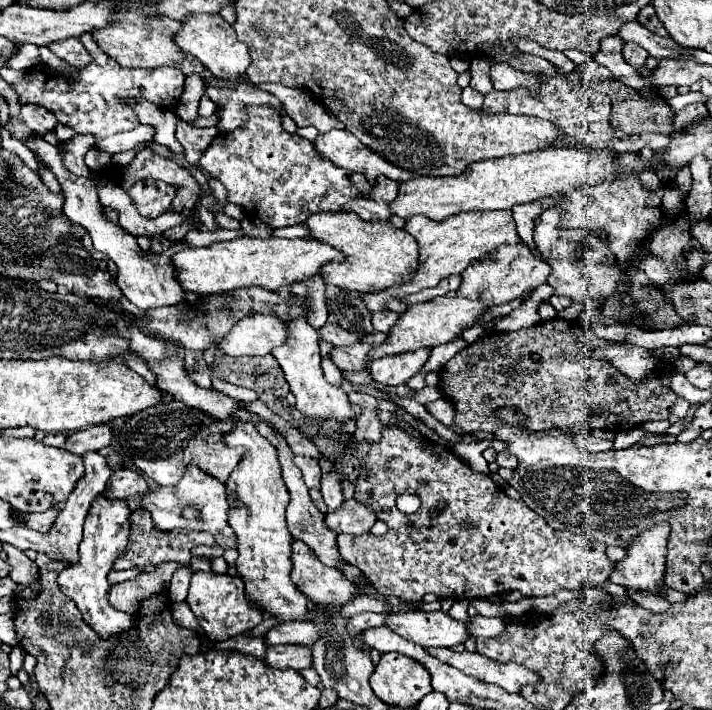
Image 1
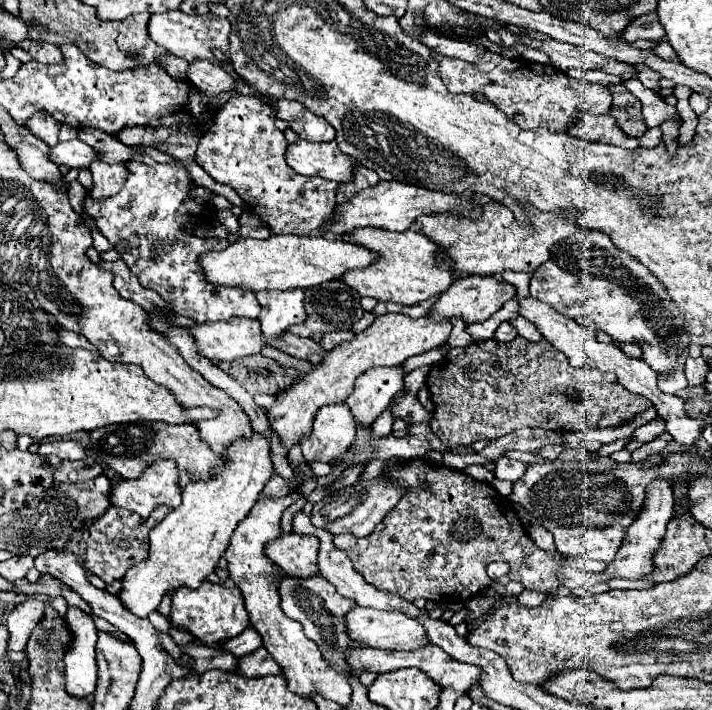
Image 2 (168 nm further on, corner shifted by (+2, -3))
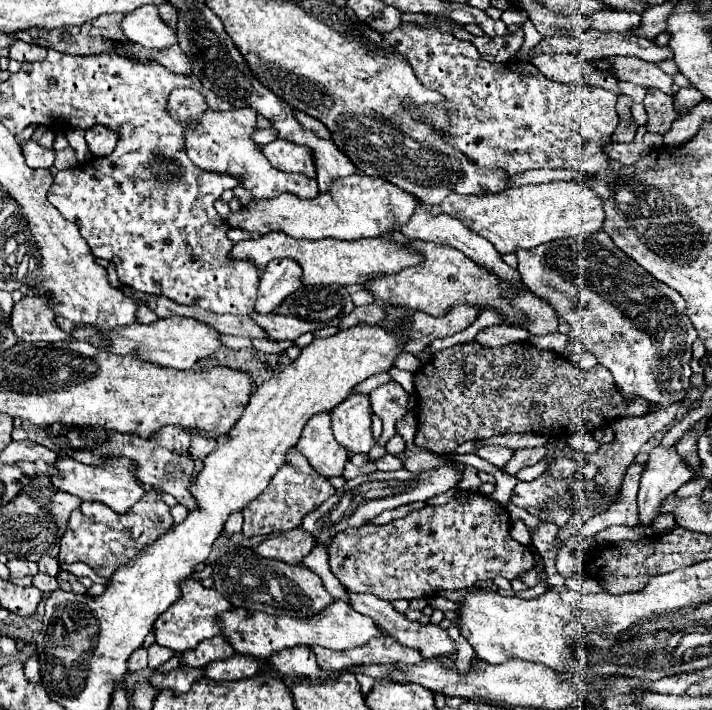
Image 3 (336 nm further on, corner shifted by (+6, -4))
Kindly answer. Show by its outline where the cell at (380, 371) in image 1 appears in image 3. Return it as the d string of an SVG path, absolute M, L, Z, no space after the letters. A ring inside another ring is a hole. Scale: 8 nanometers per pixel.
M356 392L332 410L332 430L336 440L350 452L370 452L376 444L372 438L370 396Z

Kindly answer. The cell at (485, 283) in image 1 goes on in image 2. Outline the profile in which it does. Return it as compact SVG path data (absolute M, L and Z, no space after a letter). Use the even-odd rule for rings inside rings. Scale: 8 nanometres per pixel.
M470 275L470 277L460 277L456 279L456 283L440 295L440 299L432 305L430 309L430 319L436 321L452 321L452 319L462 319L466 325L472 323L482 323L486 321L490 315L494 315L508 299L512 299L516 295L516 287L510 283L500 283L498 279L494 279L492 275Z

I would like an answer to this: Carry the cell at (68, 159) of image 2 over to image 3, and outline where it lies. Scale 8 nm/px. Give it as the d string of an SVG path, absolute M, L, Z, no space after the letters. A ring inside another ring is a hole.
M28 140L28 144L22 146L22 152L26 156L26 164L32 168L52 168L56 160L56 150L40 148L34 140Z

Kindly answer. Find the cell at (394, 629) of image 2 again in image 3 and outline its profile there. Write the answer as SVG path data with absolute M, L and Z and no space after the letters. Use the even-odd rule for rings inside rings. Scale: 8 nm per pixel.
M336 600L332 608L320 612L320 616L312 616L308 620L296 620L290 616L270 616L256 610L236 608L224 614L224 632L228 642L236 648L236 652L252 654L258 658L268 658L274 650L308 644L308 646L322 646L332 650L350 650L368 644L368 640L380 636L376 622L370 616L356 612L350 604Z

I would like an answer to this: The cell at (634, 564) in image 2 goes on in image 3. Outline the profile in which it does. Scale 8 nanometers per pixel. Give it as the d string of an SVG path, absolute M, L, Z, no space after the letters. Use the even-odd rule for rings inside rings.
M654 446L650 452L650 460L646 462L640 488L638 488L638 518L644 526L650 526L658 516L660 506L668 496L672 496L682 484L690 482L692 472L684 468L680 456L676 456L676 448Z

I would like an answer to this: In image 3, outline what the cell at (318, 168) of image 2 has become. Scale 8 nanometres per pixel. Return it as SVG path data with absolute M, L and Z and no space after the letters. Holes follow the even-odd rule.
M276 140L270 144L262 144L262 152L268 162L282 172L298 172L308 178L316 178L314 152L308 146L300 146L288 140Z

